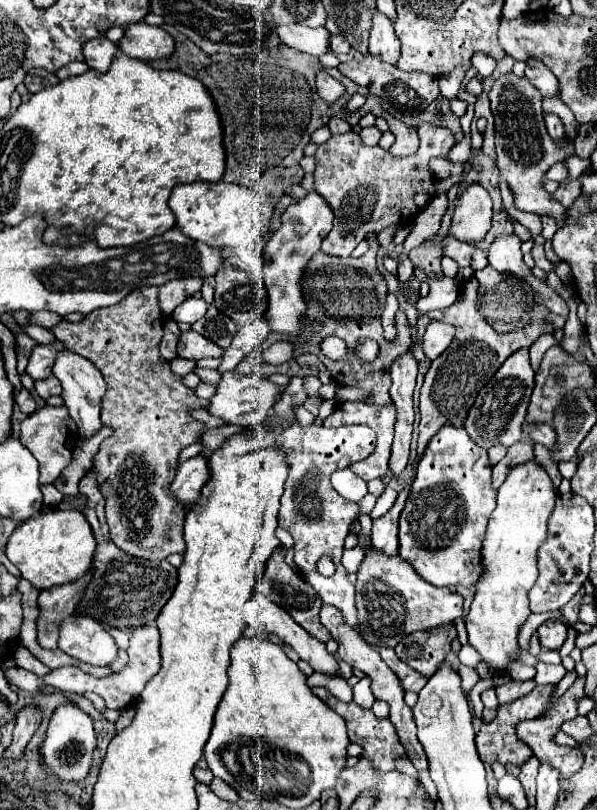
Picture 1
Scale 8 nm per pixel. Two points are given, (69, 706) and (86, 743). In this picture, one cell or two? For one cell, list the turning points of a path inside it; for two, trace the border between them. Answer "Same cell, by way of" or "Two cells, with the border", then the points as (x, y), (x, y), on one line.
Same cell, by way of (87, 743)

